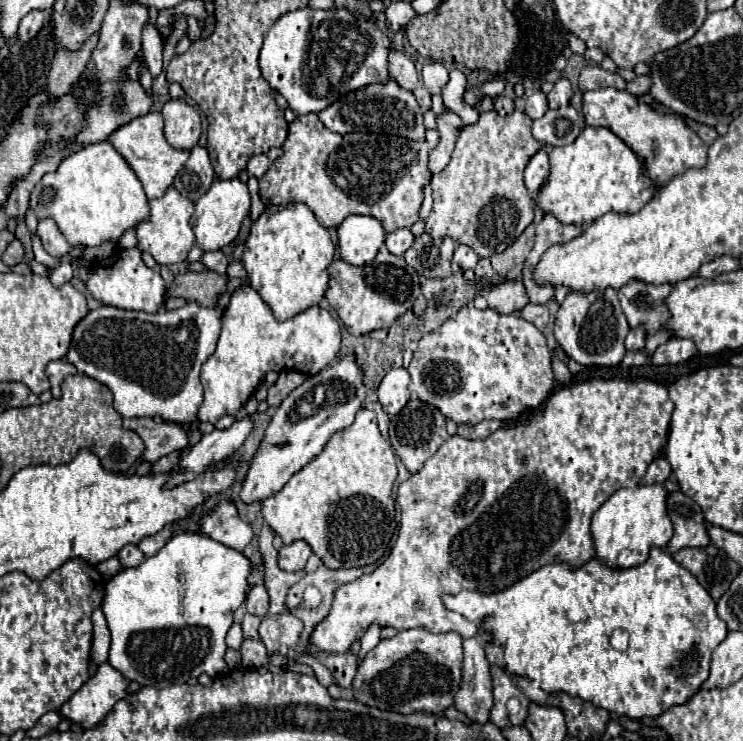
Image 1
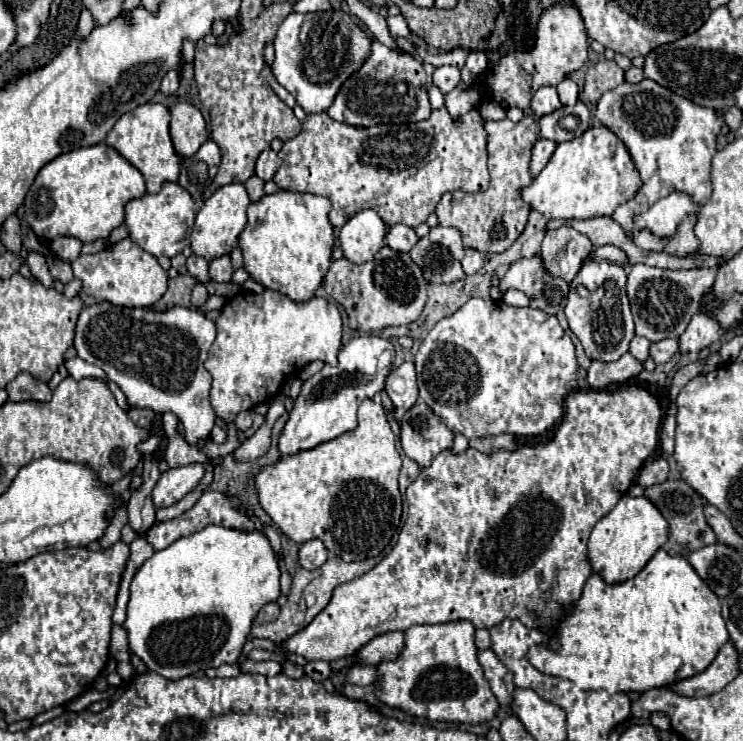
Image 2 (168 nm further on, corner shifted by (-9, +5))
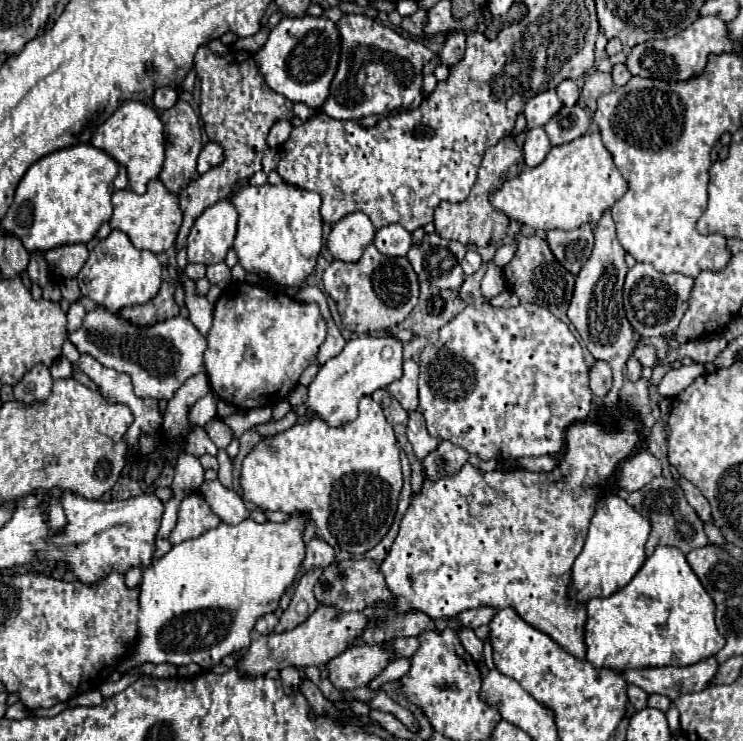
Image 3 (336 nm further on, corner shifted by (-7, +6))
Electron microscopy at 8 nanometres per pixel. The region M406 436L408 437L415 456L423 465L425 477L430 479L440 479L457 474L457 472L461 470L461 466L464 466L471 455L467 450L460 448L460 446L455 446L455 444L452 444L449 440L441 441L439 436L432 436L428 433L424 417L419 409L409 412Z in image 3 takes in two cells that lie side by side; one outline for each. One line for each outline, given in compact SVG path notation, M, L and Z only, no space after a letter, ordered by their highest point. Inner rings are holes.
M419 409L409 412L406 436L420 463L441 444L439 436L432 436L428 433L424 417Z
M449 440L441 441L438 448L421 462L425 477L440 479L453 476L461 470L461 466L464 466L470 455L467 450L455 446Z

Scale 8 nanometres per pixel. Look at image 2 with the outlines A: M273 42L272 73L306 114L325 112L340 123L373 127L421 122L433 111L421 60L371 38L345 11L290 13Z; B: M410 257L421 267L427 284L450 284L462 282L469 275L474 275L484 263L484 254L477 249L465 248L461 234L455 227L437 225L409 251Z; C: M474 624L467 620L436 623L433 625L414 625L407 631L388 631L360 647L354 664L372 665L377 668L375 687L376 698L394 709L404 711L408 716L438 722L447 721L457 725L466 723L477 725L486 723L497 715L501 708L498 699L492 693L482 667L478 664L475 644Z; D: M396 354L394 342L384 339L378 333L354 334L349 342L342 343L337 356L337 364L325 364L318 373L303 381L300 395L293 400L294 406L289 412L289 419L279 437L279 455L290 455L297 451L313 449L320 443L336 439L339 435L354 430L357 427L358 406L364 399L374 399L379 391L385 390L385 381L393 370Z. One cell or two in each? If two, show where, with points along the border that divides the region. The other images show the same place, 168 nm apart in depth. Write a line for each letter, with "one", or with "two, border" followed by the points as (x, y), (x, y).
A: two, border (371, 38), (369, 53), (365, 60), (339, 87), (331, 104), (324, 111)
B: two, border (465, 248), (460, 263), (467, 275)
C: two, border (405, 632), (404, 645), (396, 658), (384, 659), (377, 667)
D: one

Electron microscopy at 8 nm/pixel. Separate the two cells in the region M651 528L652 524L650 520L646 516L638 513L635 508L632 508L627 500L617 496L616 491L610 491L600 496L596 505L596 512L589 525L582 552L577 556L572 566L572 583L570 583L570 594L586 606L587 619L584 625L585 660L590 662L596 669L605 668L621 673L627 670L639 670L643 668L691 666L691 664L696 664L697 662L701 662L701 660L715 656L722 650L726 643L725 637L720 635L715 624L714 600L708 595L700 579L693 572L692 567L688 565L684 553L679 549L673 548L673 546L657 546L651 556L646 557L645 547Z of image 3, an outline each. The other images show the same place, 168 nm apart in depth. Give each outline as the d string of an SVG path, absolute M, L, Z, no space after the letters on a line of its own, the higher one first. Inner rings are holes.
M616 491L600 496L582 552L572 566L570 594L585 604L590 598L611 596L629 584L647 558L645 547L651 528L650 520L617 496Z
M657 546L629 584L611 596L590 598L585 606L585 660L596 669L605 668L621 673L643 668L691 666L715 656L726 643L725 637L720 635L715 624L714 600L688 565L684 553L673 546Z

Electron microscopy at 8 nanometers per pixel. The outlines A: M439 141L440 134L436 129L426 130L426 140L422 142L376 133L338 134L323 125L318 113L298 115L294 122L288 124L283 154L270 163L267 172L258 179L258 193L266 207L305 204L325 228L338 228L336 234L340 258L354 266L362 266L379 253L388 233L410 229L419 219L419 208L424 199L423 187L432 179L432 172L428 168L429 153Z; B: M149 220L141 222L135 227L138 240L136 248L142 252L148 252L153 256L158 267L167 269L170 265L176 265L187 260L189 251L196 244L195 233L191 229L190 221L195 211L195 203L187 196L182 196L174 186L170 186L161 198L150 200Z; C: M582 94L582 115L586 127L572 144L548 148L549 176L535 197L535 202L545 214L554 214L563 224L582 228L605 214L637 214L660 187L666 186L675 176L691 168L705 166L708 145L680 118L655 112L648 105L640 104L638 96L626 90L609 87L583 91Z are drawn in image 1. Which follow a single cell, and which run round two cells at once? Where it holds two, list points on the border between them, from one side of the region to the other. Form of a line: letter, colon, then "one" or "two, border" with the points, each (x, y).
A: two, border (338, 227), (349, 215), (370, 215), (382, 225), (387, 233)
B: one
C: two, border (586, 125), (608, 127), (618, 135), (640, 157), (644, 162), (646, 173), (660, 186)

